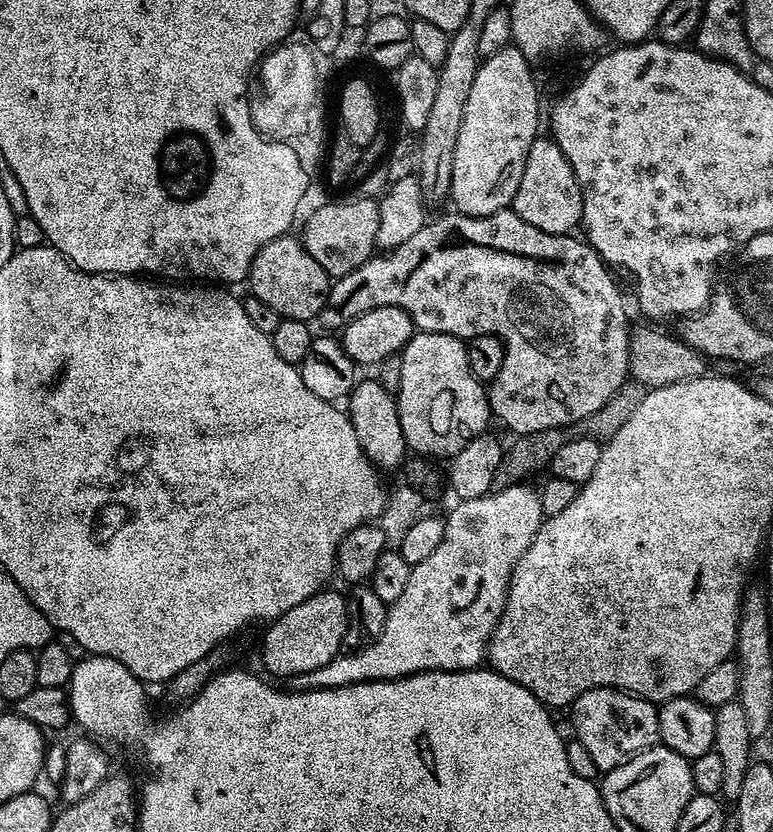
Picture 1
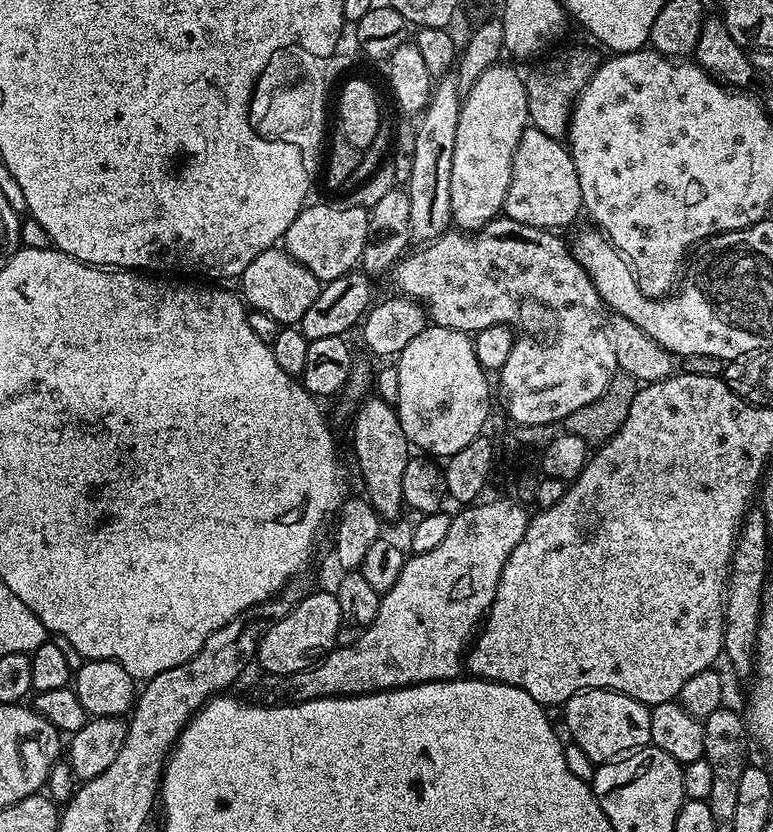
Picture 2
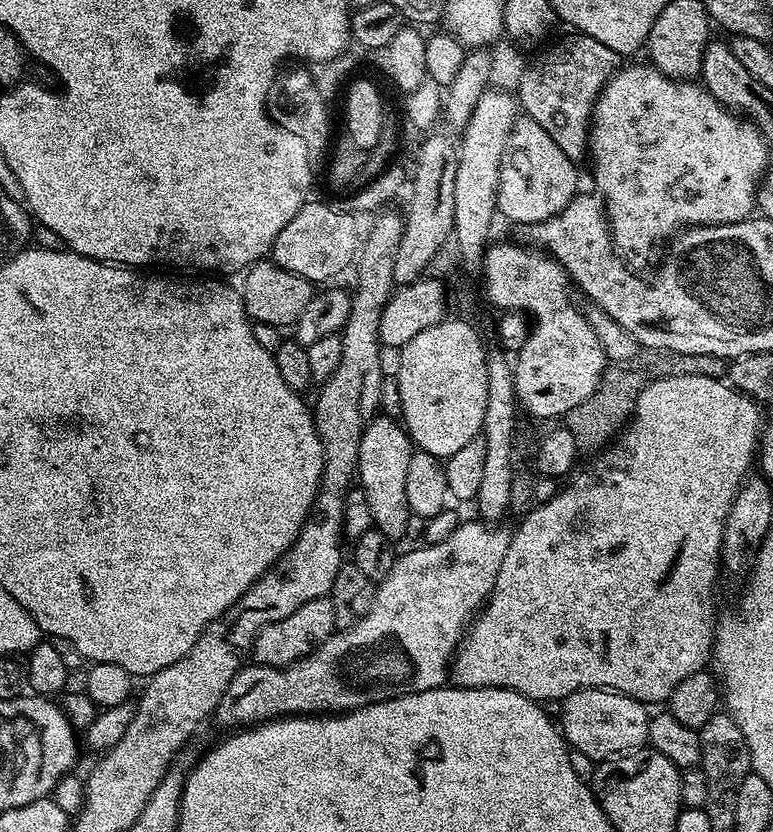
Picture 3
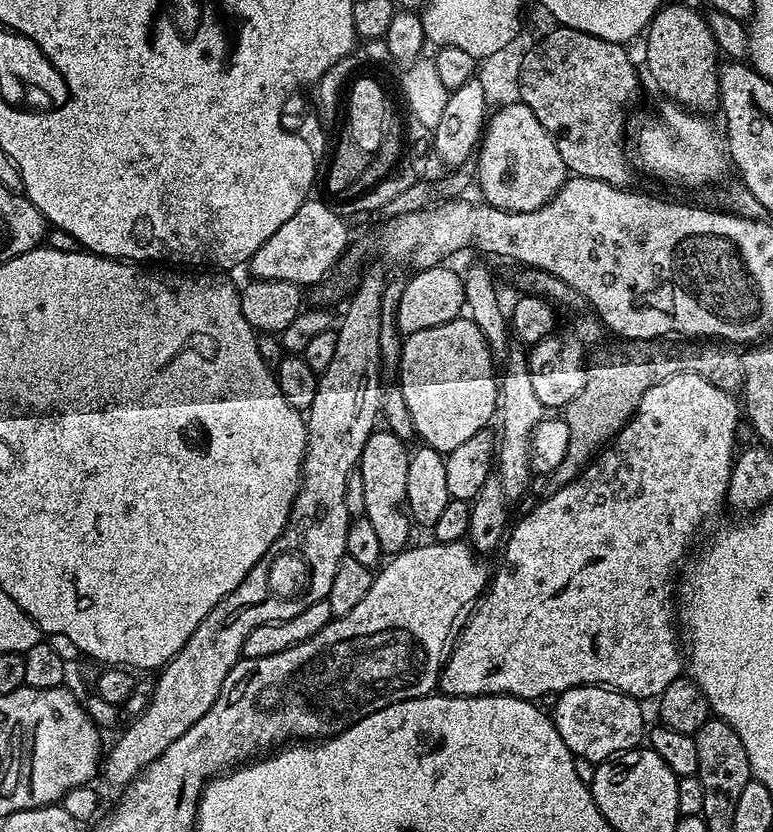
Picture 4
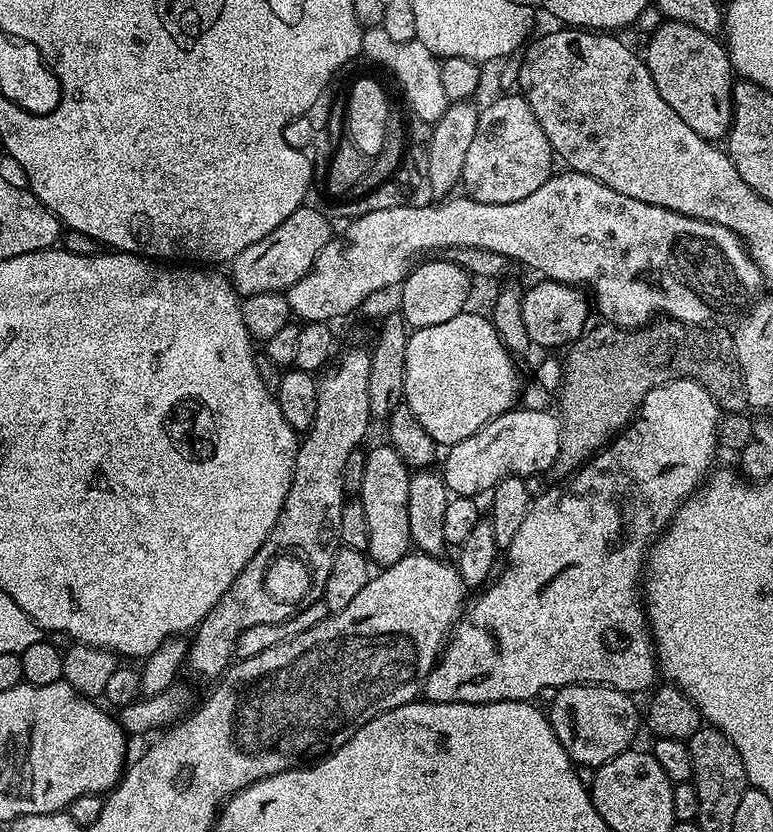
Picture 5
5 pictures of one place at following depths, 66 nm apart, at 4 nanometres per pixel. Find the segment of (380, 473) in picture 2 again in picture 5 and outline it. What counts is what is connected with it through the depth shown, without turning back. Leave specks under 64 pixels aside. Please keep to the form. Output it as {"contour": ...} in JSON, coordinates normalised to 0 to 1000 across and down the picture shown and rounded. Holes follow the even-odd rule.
{"contour":[[[493,531],[488,538],[475,540],[471,559],[473,566],[468,570],[468,589],[463,593],[463,600],[471,611],[473,627],[479,631],[479,651],[473,667],[483,679],[498,684],[529,667],[534,657],[527,617],[530,564],[501,531]]]}

